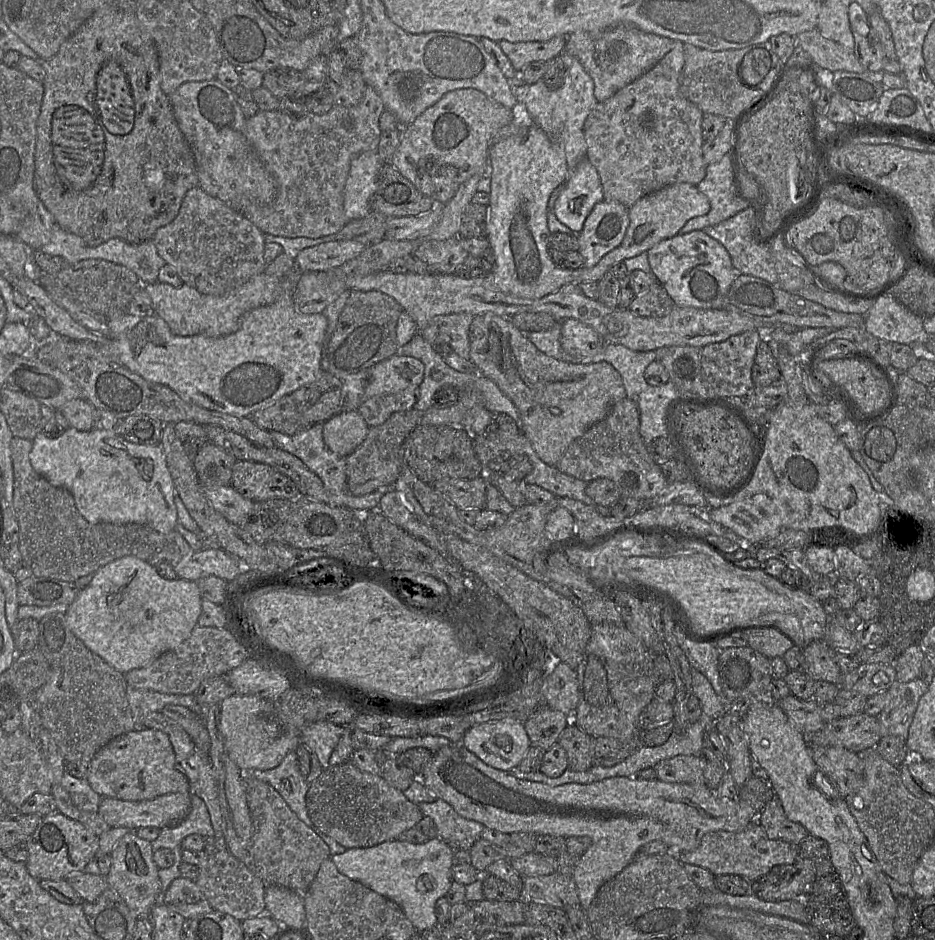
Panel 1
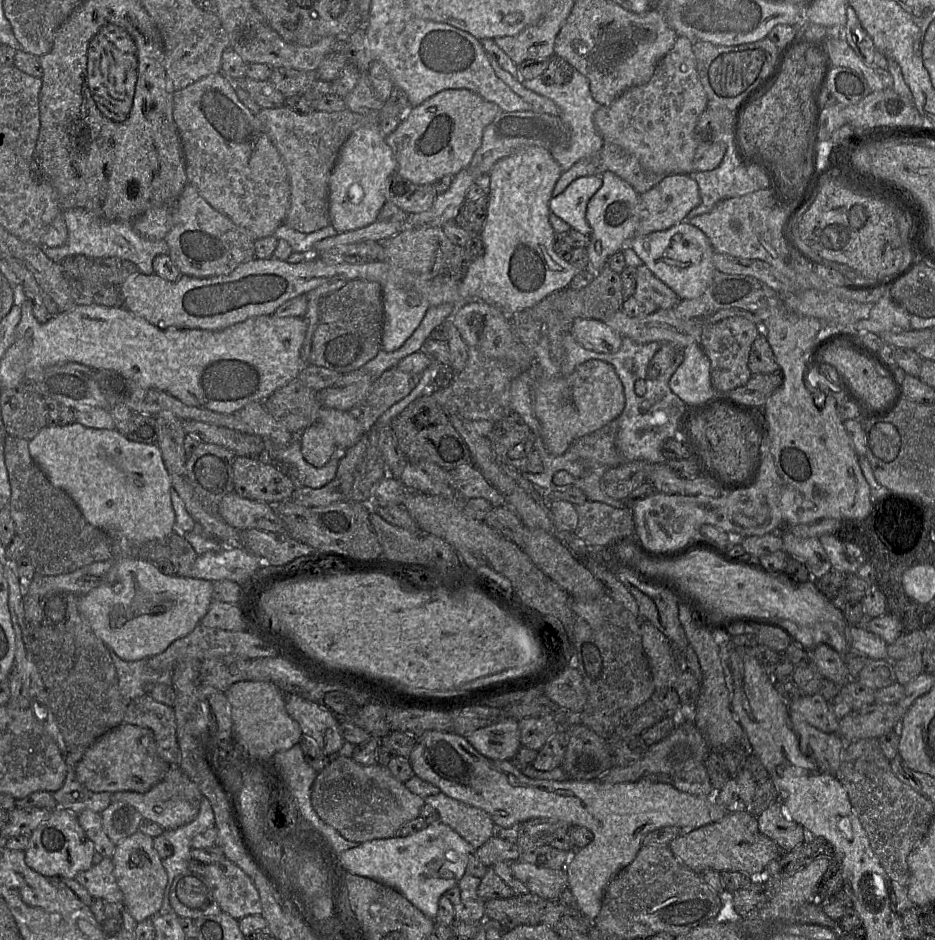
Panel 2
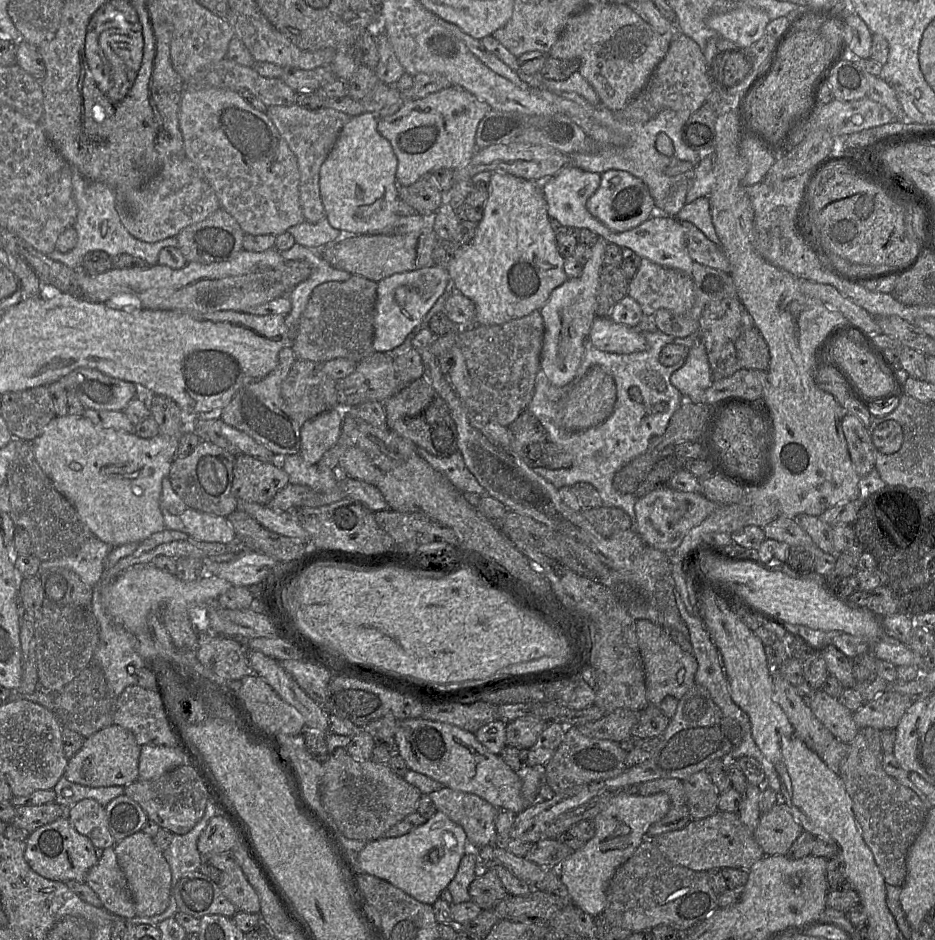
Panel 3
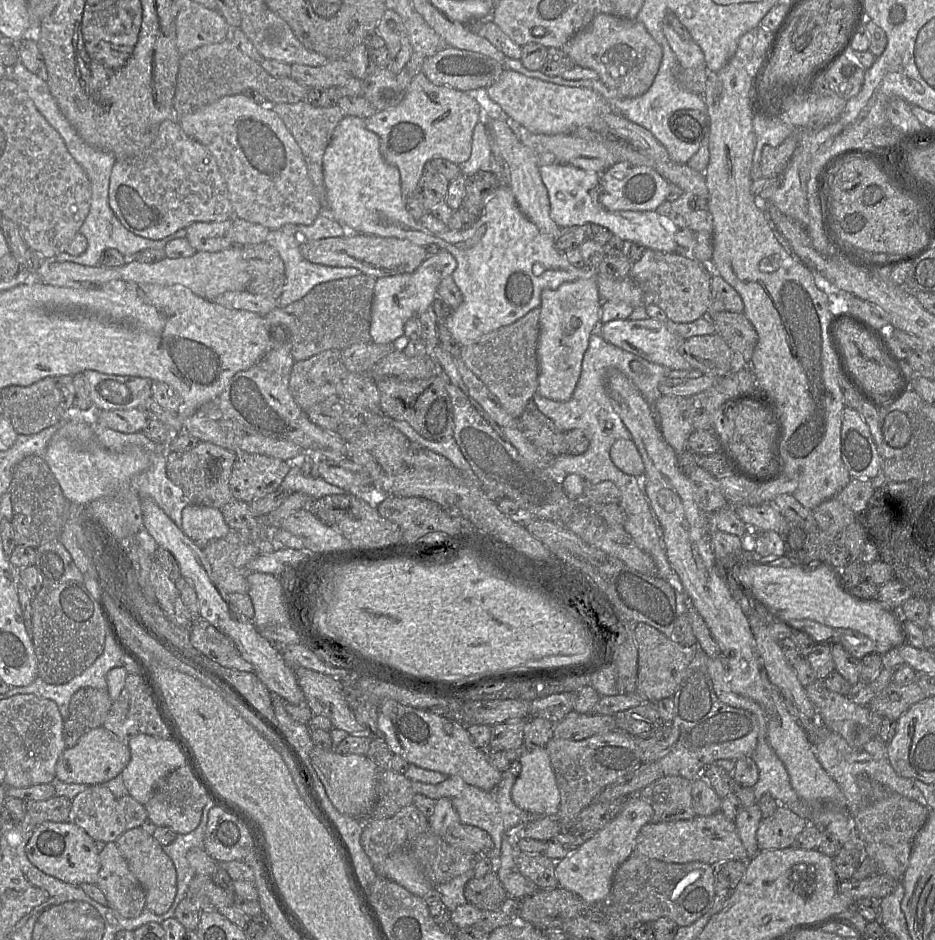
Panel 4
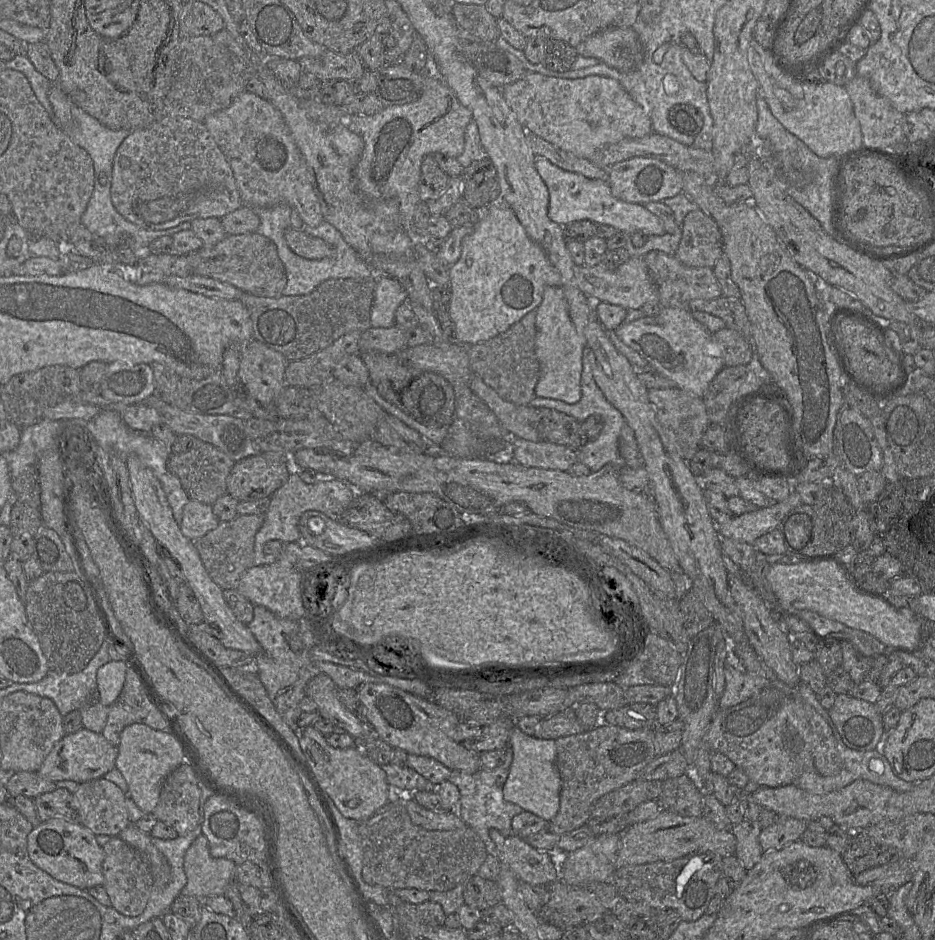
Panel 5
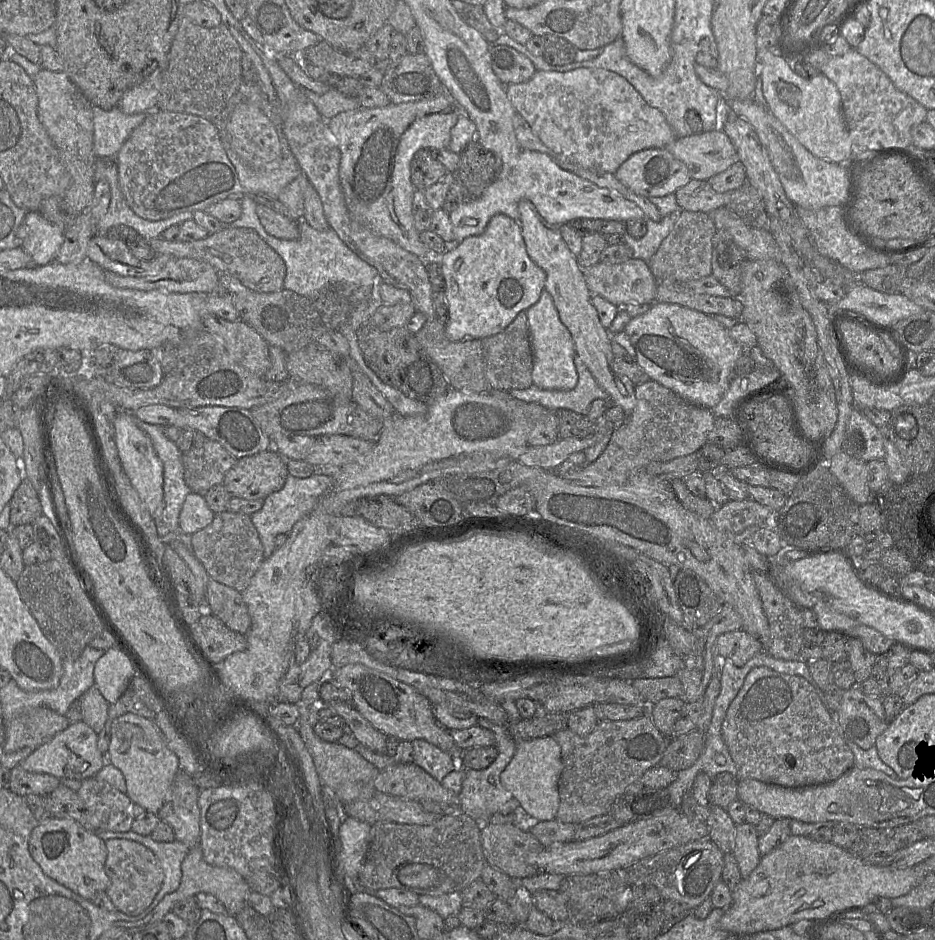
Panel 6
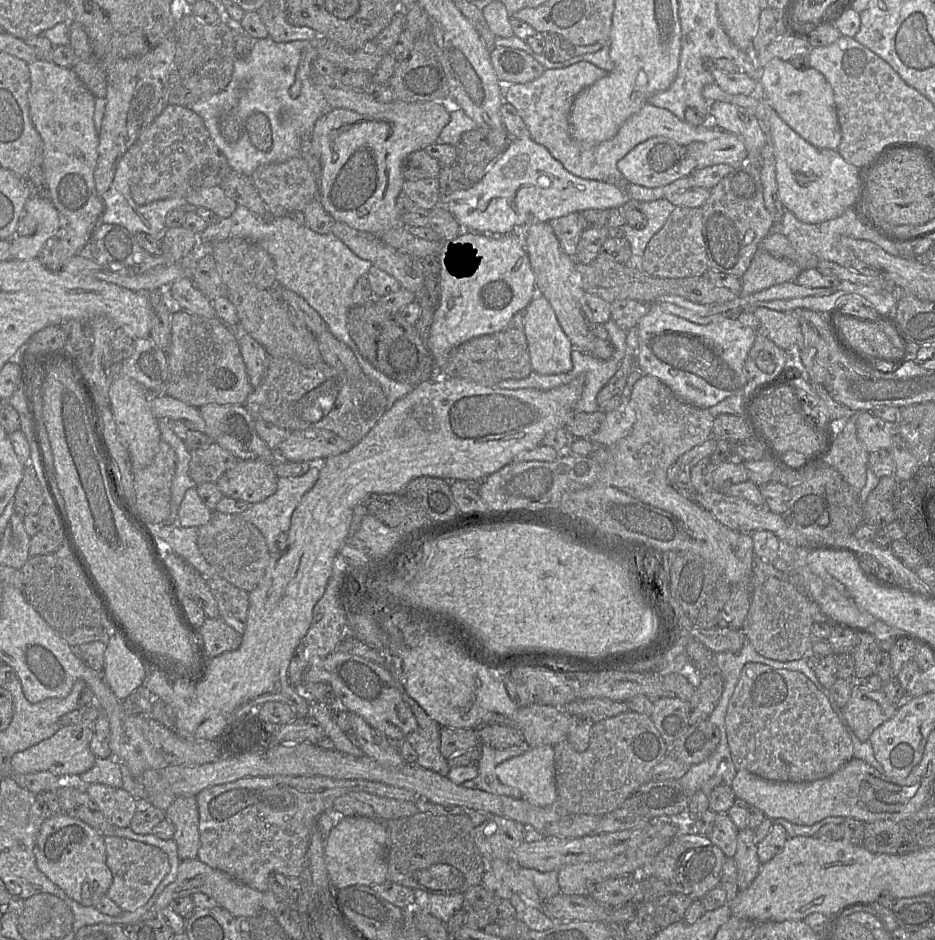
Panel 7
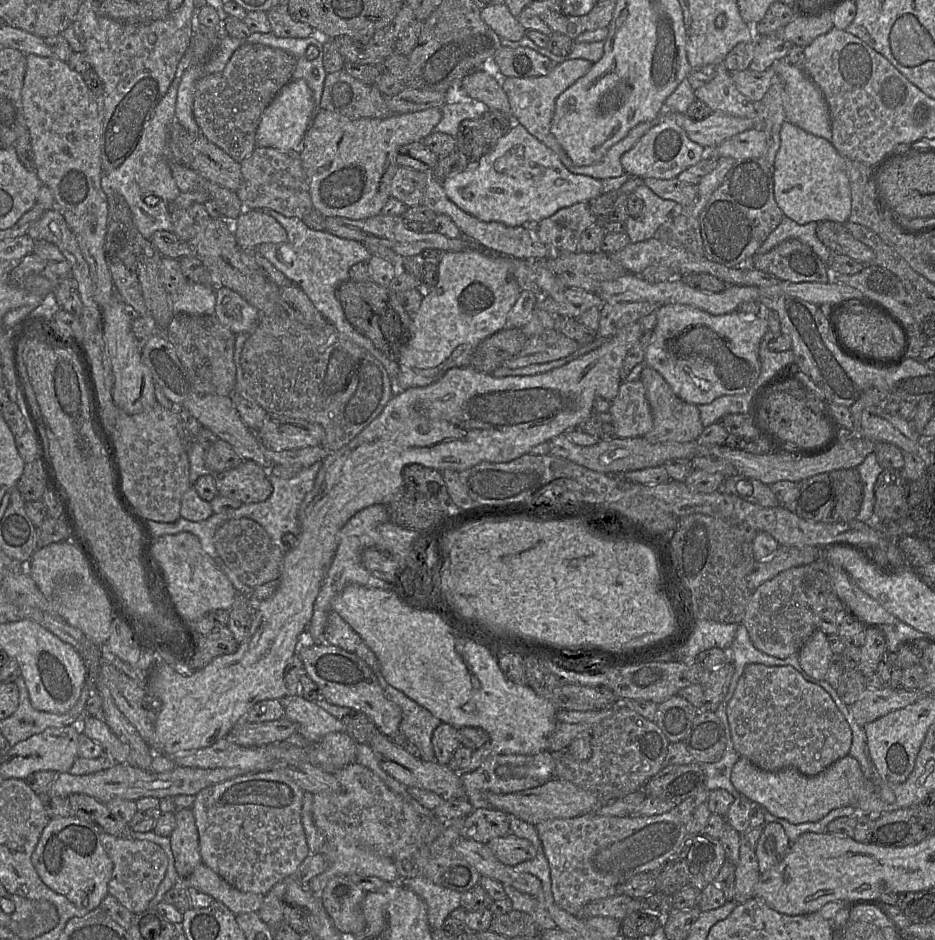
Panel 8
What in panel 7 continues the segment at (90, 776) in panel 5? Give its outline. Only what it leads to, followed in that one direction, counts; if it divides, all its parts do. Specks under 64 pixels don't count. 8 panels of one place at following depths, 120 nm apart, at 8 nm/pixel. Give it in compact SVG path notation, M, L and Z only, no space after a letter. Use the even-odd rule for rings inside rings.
M83 720L77 724L63 726L50 738L14 754L11 757L12 775L50 771L59 777L80 776L91 769L96 760L90 749L93 735L93 721Z

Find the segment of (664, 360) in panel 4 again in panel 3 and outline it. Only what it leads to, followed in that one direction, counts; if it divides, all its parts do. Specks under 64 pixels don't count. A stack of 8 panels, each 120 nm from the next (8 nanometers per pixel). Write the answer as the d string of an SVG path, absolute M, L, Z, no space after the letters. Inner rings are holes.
M596 317L592 323L588 340L601 351L629 354L647 348L647 341L638 328L612 321L608 317Z

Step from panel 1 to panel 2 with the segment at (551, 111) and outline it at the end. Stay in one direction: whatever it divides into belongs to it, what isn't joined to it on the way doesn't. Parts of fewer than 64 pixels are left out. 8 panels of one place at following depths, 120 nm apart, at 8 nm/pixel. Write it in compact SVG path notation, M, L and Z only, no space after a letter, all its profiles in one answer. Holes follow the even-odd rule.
M574 69L572 80L565 85L548 85L539 78L523 81L526 88L551 99L559 109L559 117L570 129L570 141L563 150L551 150L551 154L555 161L559 164L562 172L571 168L576 162L584 158L593 158L596 156L603 144L603 138L598 132L593 116L601 107L591 94L589 80Z

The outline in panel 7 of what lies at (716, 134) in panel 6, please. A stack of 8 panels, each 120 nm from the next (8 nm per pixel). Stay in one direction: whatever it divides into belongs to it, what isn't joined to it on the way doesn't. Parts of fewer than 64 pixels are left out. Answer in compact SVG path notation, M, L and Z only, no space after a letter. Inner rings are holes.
M726 131L709 142L693 142L684 147L695 160L696 169L717 164L739 166L747 161L747 150L743 141Z

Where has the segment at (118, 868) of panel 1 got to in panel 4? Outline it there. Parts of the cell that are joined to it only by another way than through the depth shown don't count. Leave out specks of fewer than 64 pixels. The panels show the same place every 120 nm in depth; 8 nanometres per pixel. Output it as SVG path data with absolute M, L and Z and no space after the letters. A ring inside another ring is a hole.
M141 827L126 830L116 844L145 891L145 907L157 915L166 913L176 895L176 869L171 858L163 851L163 846Z

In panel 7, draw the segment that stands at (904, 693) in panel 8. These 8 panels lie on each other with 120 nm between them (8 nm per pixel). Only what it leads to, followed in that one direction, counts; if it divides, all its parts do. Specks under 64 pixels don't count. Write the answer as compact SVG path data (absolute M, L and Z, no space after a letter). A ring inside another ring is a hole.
M855 682L848 703L842 708L843 715L859 740L868 741L873 731L884 722L891 719L897 712L899 706L891 703L885 693L881 691L870 691Z

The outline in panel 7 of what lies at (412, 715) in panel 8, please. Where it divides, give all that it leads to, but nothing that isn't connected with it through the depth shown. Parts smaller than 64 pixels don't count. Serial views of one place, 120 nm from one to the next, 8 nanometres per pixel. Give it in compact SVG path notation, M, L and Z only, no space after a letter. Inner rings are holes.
M401 691L402 699L411 708L418 724L416 731L406 735L417 753L417 764L425 769L447 776L450 767L448 760L440 752L440 725L431 719L421 706L406 691Z

